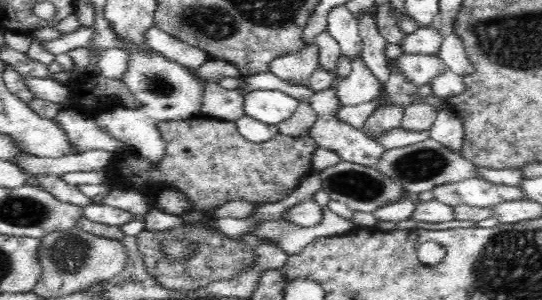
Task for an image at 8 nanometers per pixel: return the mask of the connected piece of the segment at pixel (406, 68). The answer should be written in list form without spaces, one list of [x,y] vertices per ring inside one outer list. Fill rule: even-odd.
[[[406,52],[394,60],[394,66],[415,86],[430,84],[431,79],[446,68],[446,64],[438,55],[407,54]]]

